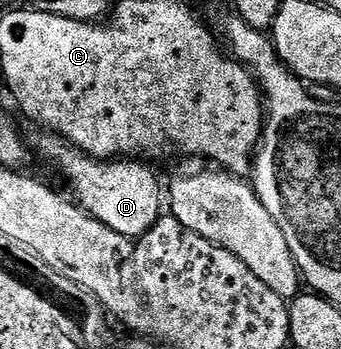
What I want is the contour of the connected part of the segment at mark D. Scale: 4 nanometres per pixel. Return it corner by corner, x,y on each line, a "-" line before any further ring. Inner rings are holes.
50,132
42,135
44,138
39,142
39,150
56,166
67,178
75,192
74,199
87,213
91,214
106,227
112,228
119,235
135,240
143,235
145,231
161,216
161,188
156,174
148,167
148,163
136,159
95,159
87,154
81,153
76,146
71,145
63,138

